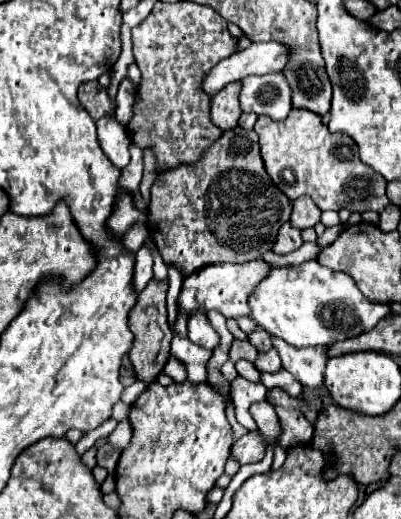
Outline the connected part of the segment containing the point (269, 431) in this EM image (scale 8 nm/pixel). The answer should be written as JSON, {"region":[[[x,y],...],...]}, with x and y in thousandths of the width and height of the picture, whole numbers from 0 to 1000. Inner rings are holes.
{"region":[[[636,775],[626,778],[626,802],[636,805],[641,825],[656,829],[666,852],[676,855],[696,840],[696,813],[691,813],[681,782],[666,775]]]}

